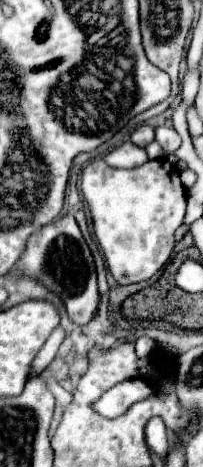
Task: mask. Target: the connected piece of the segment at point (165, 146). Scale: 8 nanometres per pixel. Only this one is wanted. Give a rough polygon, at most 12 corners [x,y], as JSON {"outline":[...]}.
{"outline":[[156,128],[156,140],[166,156],[182,144],[174,128]]}

